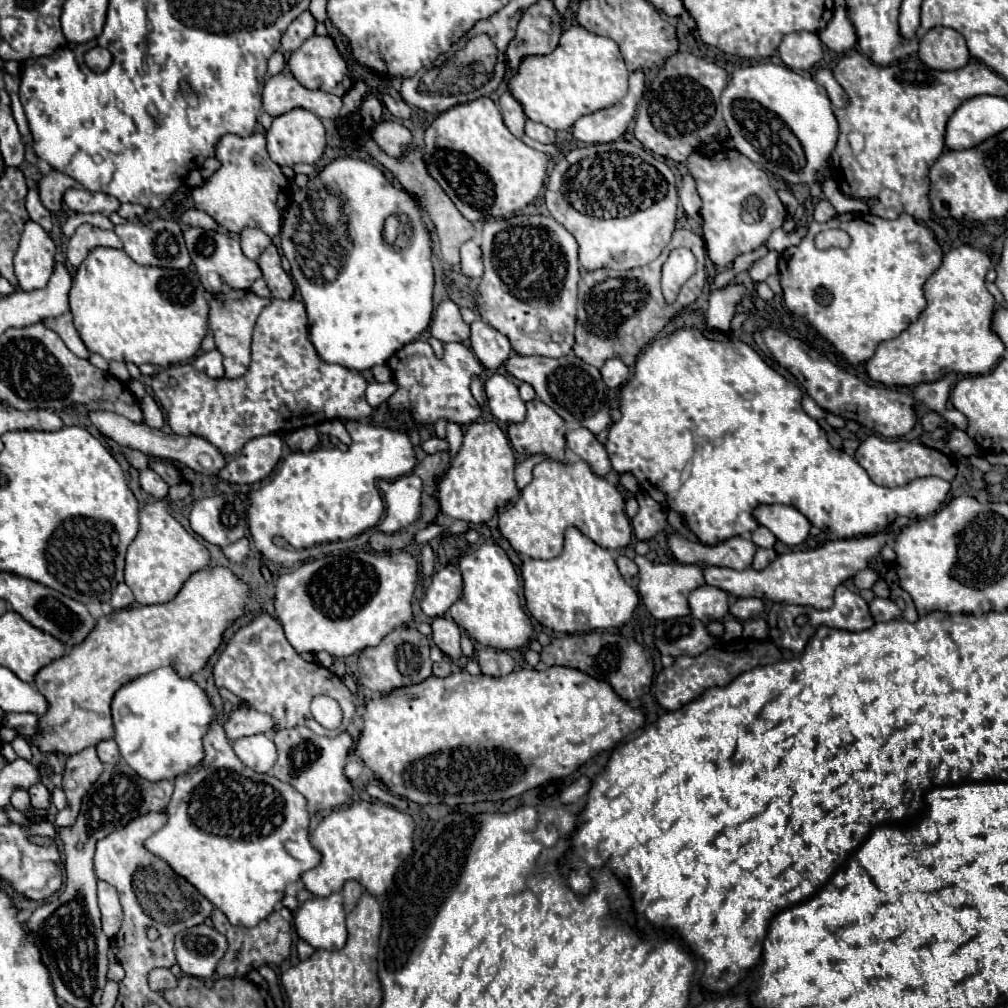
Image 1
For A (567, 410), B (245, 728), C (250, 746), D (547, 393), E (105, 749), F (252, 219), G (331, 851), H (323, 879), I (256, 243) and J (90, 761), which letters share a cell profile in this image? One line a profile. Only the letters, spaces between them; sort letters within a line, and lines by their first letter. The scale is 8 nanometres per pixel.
A D
B
C
E
F
G H
I
J

